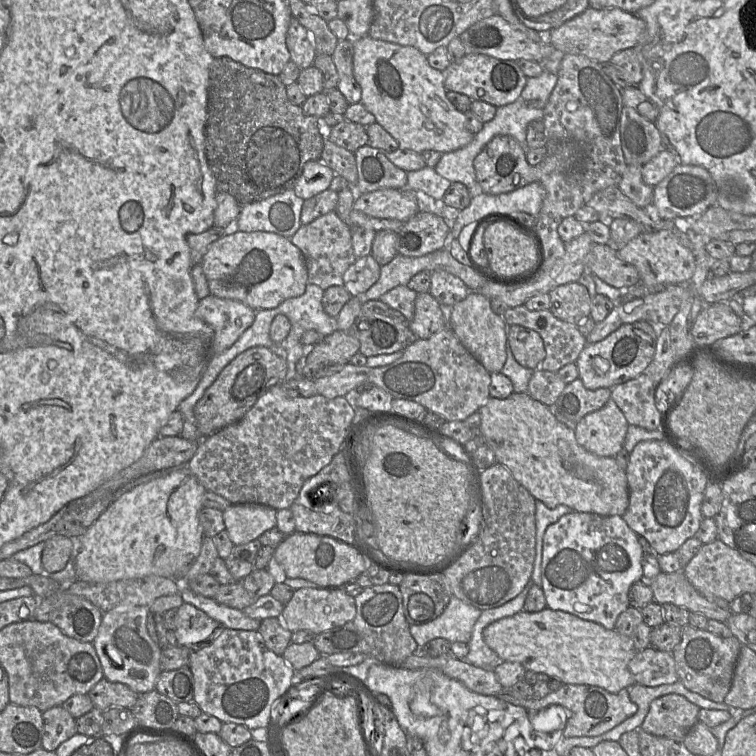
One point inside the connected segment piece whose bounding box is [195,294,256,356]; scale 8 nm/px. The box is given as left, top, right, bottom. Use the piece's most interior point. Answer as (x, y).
(228, 318)

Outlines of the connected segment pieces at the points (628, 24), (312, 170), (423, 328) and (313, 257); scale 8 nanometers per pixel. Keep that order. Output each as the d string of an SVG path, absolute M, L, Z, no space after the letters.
M588 7L579 16L548 31L546 38L562 54L583 55L604 65L617 52L636 47L645 37L646 29L646 23L635 14L618 8L596 10Z
M309 161L305 164L293 190L299 198L309 199L330 189L331 181L335 175L335 172L322 161Z
M430 292L417 295L414 315L409 324L413 336L419 339L427 339L448 326L440 303Z
M331 211L309 224L301 225L291 237L304 258L308 283L326 290L331 286L343 286L344 274L357 259L352 247L352 228L341 220L335 211Z

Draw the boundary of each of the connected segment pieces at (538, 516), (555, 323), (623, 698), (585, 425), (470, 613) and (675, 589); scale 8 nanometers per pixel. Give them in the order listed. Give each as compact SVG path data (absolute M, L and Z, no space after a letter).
M535 500L536 545L531 580L539 587L542 585L541 562L545 531L549 525L556 523L563 515L571 513L572 511L566 505L558 505L553 509L549 509L542 501Z
M524 305L508 308L503 320L508 325L520 325L536 331L542 338L546 356L538 369L557 372L569 363L575 363L580 352L586 346L586 337L578 330L577 325L556 318L550 310L531 311Z
M563 684L557 691L550 692L541 699L524 699L509 689L501 690L495 697L514 706L522 707L535 715L544 712L552 705L561 706L566 710L564 738L600 736L633 716L638 709L637 705L630 700L626 688L617 693L610 693L598 686Z
M611 398L599 410L588 413L577 422L576 441L587 451L604 457L615 457L623 448L629 424Z
M452 595L443 613L431 622L410 625L411 636L419 647L435 638L444 638L450 643L468 644L472 629L482 611Z
M683 571L660 572L651 579L643 576L642 580L651 588L654 601L660 605L674 604L724 623L733 614L729 608L723 609L708 601L690 584Z

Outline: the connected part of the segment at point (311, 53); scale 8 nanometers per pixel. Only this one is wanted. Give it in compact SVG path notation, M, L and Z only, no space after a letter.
M291 18L287 33L286 46L290 53L290 60L300 69L313 65L316 52L310 33L296 19Z

